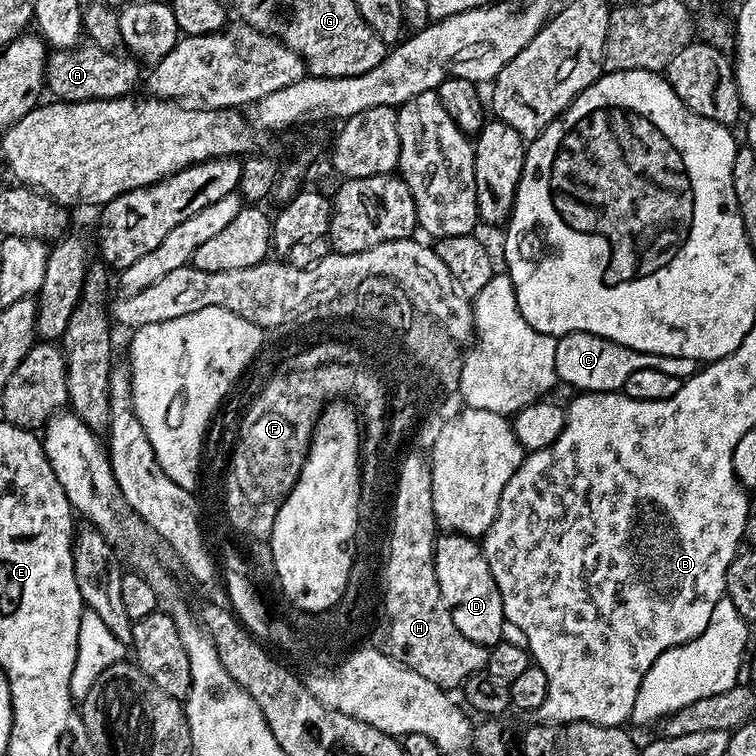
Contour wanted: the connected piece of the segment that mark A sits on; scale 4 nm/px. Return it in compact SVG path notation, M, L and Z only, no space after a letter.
M81 42L75 48L62 48L49 55L48 64L44 67L44 82L47 91L53 92L56 95L53 97L60 102L77 104L83 100L119 100L132 94L139 80L141 83L140 67L142 67L141 61L131 54L103 48L91 42Z

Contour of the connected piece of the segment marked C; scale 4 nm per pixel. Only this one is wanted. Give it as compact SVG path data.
M568 332L556 340L554 350L554 370L561 385L569 384L580 392L619 392L623 389L626 378L634 370L662 370L662 374L687 378L698 371L697 361L677 356L655 356L649 352L639 352L613 340L595 336L589 332Z

